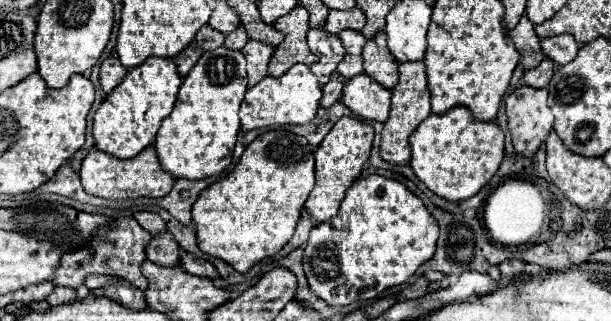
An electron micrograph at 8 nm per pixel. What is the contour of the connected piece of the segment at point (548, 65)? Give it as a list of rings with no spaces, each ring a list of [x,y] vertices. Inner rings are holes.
[[[544,58],[538,68],[526,70],[522,78],[532,88],[546,88],[548,82],[550,82],[550,78],[552,78],[552,74],[554,74],[554,62],[550,58]]]

